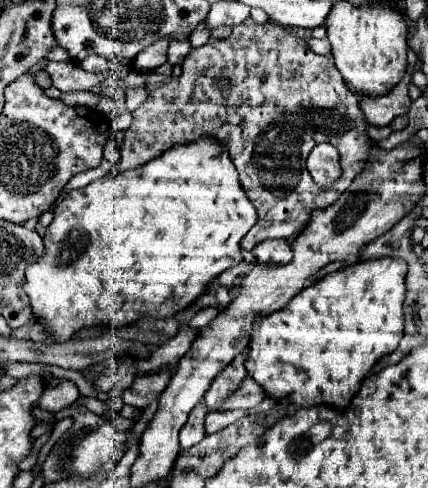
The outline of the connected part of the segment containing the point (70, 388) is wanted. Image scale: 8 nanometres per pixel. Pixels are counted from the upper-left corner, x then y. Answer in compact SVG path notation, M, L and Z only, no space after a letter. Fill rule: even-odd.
M60 381L58 387L48 387L48 389L42 393L42 397L40 397L40 401L38 401L38 407L40 407L42 411L58 413L58 411L62 411L64 407L70 407L78 397L80 397L80 393L78 393L78 389L76 389L74 383L70 383L70 381Z

